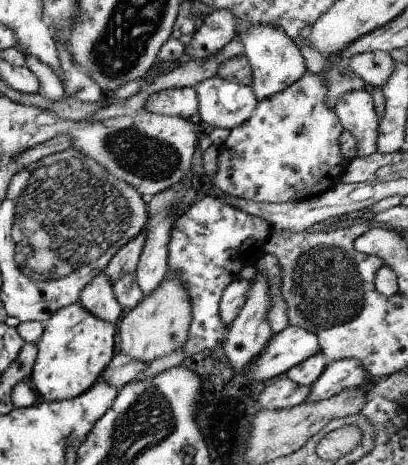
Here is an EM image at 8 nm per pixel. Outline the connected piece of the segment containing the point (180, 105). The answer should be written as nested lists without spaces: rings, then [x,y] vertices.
[[[193,87],[170,88],[153,93],[146,102],[145,112],[196,119],[198,100]]]

